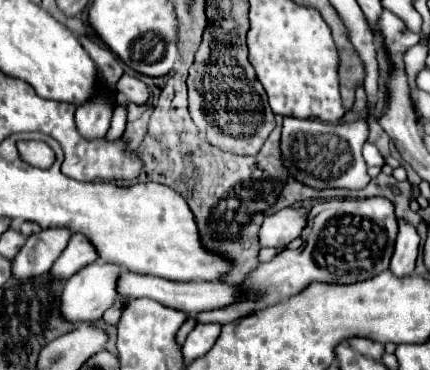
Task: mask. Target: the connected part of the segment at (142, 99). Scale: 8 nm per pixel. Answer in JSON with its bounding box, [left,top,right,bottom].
[117,74,149,104]

